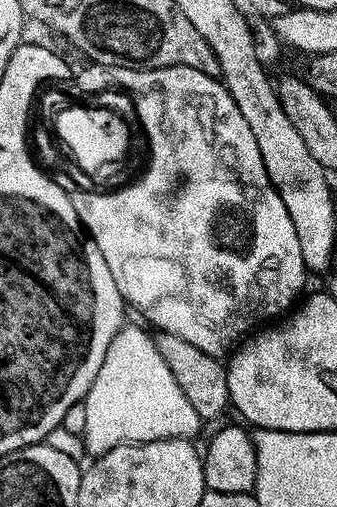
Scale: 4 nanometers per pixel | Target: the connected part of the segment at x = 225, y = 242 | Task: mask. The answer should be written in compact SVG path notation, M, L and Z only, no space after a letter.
M94 62L86 66L88 68L77 76L80 93L107 92L123 84L127 84L127 88L135 92L139 111L142 112L143 120L146 120L147 129L151 133L154 155L151 172L143 176L143 184L135 184L135 188L127 188L127 192L117 192L117 194L109 194L105 190L86 192L75 188L70 193L73 210L77 210L79 220L93 238L93 242L97 242L97 250L101 250L101 258L105 258L105 266L109 266L109 274L113 274L113 282L117 290L130 307L132 304L145 319L152 320L156 324L154 326L156 329L177 334L185 342L193 342L193 346L197 346L197 350L205 350L205 354L222 357L228 350L236 347L241 337L258 329L264 322L271 322L282 317L300 299L299 291L302 290L303 283L309 279L307 267L301 258L301 242L297 242L297 230L293 230L293 218L289 218L289 210L285 210L285 202L281 202L281 194L277 194L265 170L265 162L261 162L261 150L257 150L257 138L253 138L253 130L249 130L249 122L245 122L245 117L241 115L237 102L233 102L222 79L205 74L201 70L193 70L184 64L150 70L122 68Z

